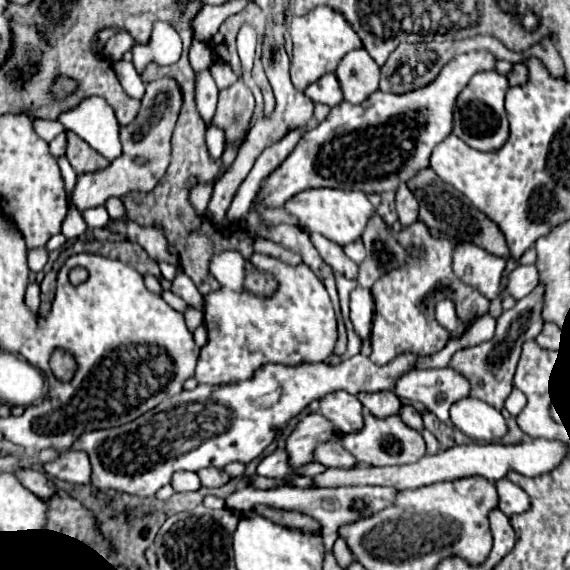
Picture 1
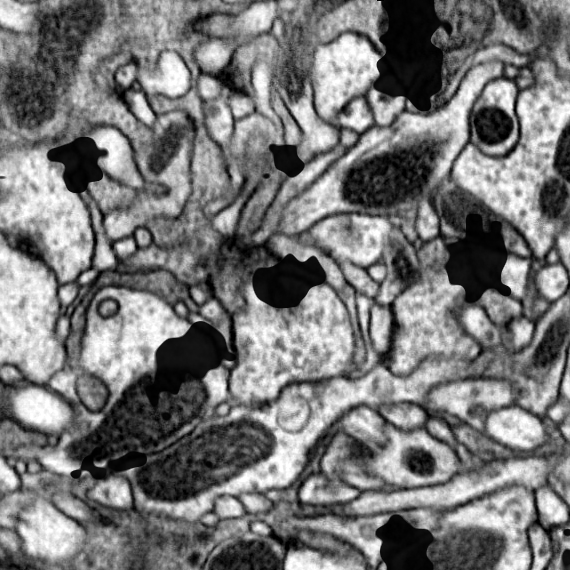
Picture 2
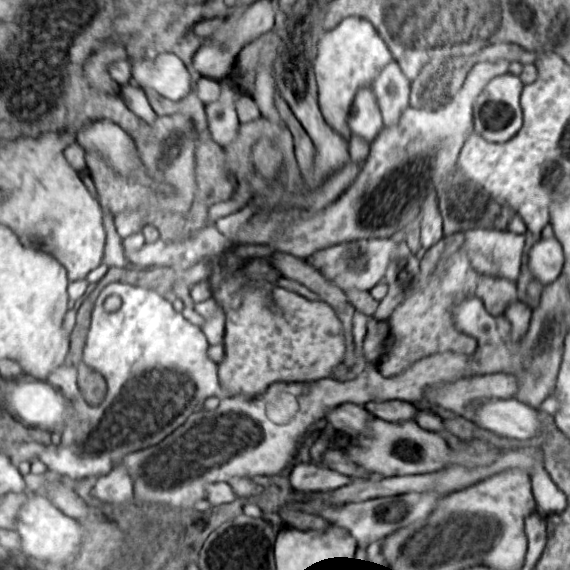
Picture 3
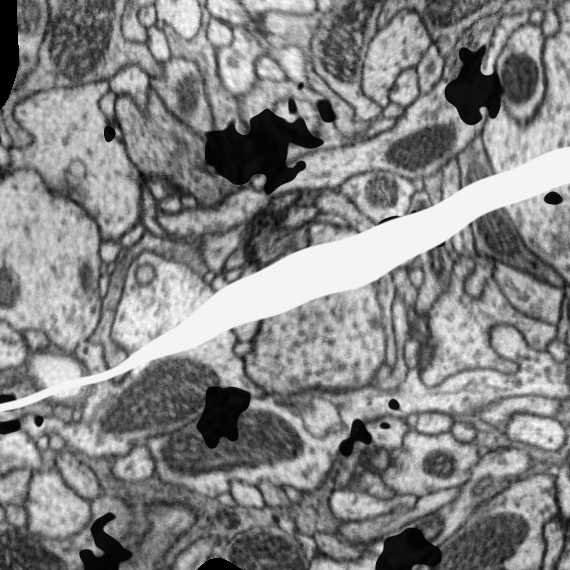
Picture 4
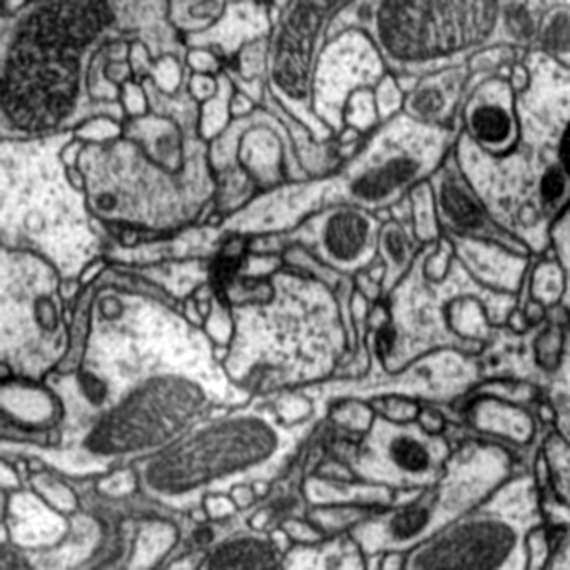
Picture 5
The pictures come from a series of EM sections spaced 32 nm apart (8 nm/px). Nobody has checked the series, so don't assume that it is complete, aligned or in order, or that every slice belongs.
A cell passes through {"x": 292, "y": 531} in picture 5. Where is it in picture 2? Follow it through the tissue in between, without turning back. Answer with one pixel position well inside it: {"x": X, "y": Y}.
{"x": 316, "y": 541}

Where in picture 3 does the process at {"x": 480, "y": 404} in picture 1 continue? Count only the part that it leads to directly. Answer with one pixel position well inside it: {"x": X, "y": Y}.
{"x": 512, "y": 418}

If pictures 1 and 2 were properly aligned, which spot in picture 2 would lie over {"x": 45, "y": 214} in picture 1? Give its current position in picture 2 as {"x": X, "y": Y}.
{"x": 73, "y": 251}

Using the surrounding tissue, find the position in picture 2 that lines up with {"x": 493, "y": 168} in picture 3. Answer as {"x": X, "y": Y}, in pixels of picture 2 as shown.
{"x": 492, "y": 184}

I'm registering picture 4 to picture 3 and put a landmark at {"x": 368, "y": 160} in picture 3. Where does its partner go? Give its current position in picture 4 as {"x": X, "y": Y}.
{"x": 399, "y": 118}

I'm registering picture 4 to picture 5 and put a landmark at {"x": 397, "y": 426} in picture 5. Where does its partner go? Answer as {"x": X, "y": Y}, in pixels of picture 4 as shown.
{"x": 427, "y": 437}

